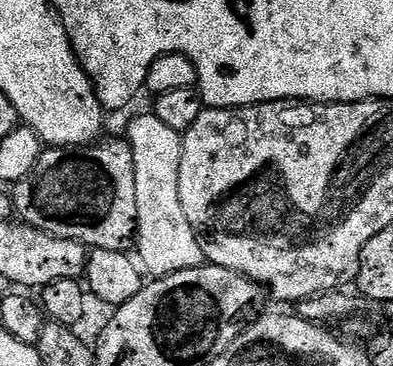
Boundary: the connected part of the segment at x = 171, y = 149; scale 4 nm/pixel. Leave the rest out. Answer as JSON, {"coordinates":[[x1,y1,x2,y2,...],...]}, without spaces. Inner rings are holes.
{"coordinates":[[156,113,135,117,125,138,132,146,135,162,138,259,152,277,170,276,179,270,198,268,206,261,204,245,194,231,179,200,179,165,182,161,182,135,164,125]]}

